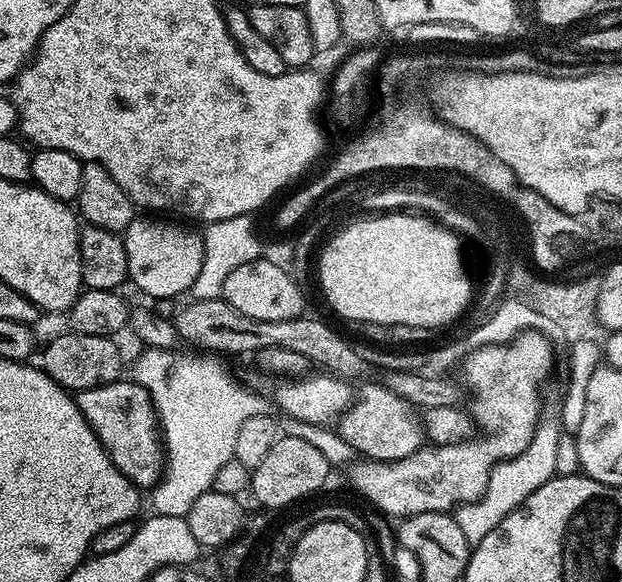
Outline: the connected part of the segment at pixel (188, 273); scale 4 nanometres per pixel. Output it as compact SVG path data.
M146 216L150 218L135 217L126 226L122 239L125 244L125 252L128 256L128 276L131 283L134 282L144 293L152 296L151 299L176 298L178 294L193 287L196 276L200 274L200 267L203 263L203 240L204 236L186 226L182 226L176 220L158 220L156 216Z

